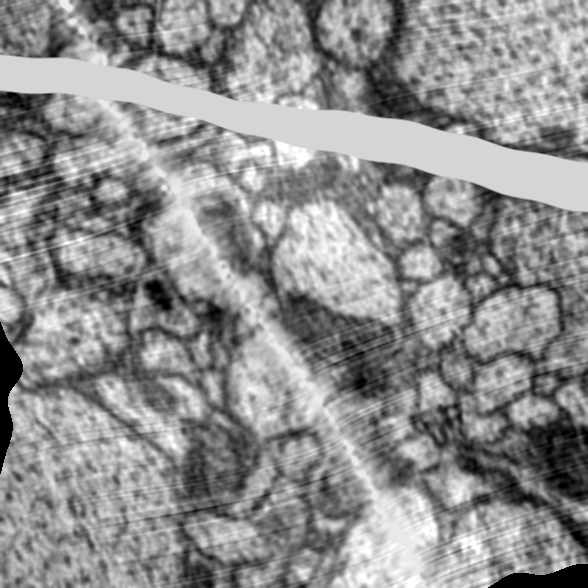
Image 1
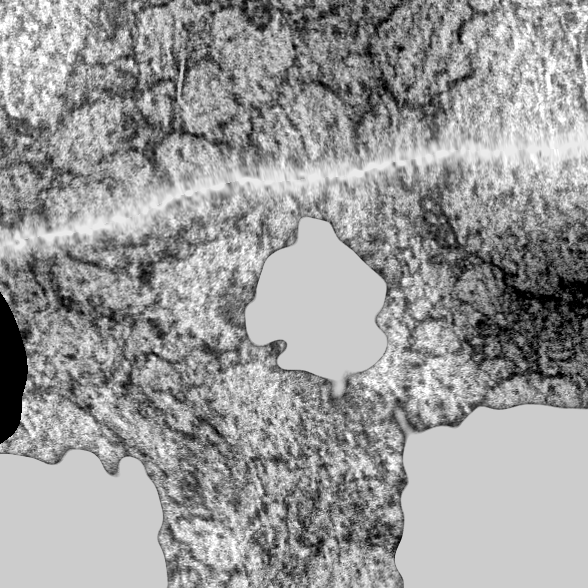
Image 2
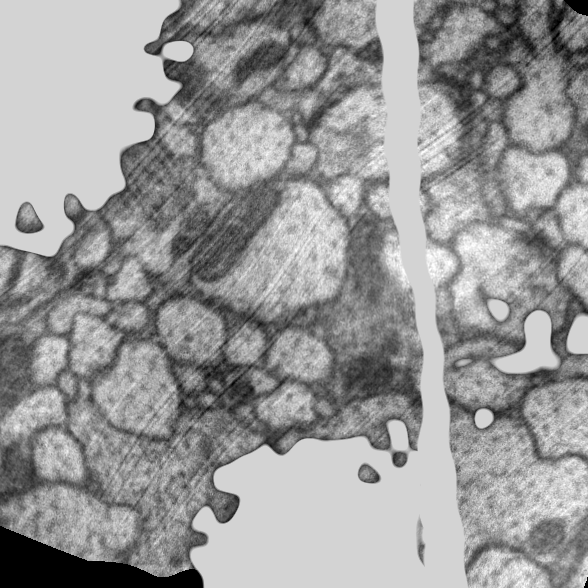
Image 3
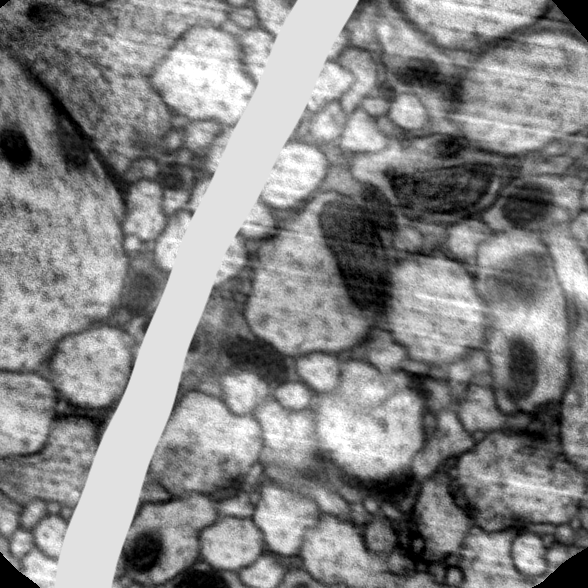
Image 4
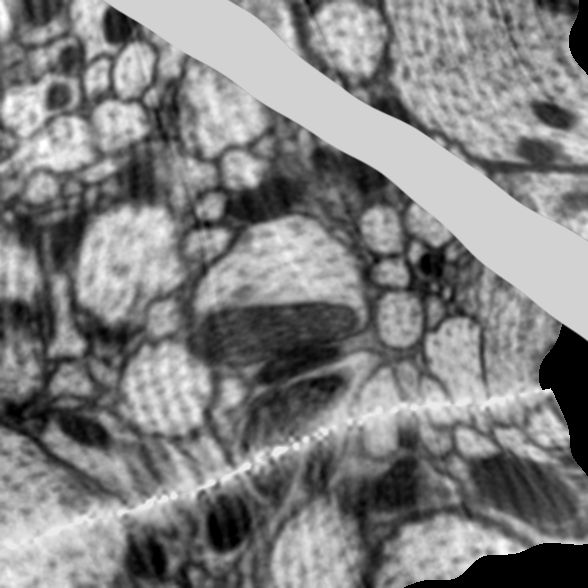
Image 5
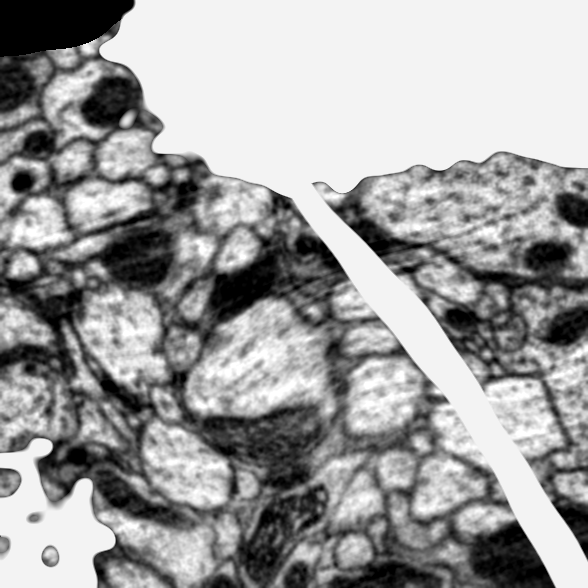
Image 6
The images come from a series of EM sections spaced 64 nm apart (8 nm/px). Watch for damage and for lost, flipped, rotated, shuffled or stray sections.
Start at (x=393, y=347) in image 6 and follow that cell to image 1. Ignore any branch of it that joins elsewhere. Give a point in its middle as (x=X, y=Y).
(x=421, y=263)

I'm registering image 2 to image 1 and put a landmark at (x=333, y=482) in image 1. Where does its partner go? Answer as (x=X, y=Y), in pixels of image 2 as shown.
(x=303, y=511)

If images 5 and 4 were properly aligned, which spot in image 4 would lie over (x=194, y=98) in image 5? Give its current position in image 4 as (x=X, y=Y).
(x=214, y=468)

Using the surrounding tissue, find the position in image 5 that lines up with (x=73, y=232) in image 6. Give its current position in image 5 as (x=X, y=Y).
(x=93, y=152)

